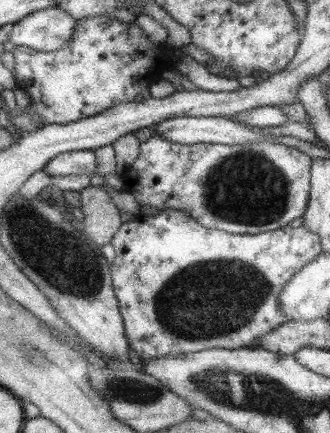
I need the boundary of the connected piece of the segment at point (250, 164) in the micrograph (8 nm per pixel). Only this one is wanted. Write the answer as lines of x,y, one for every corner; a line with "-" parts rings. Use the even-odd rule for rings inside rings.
154,135
141,143
140,155
124,171
123,178
126,191
132,193
139,204
150,205
158,210
184,210
208,229
257,235
284,228
292,220
305,215
311,190
312,162
312,158
298,148
276,142
184,145

